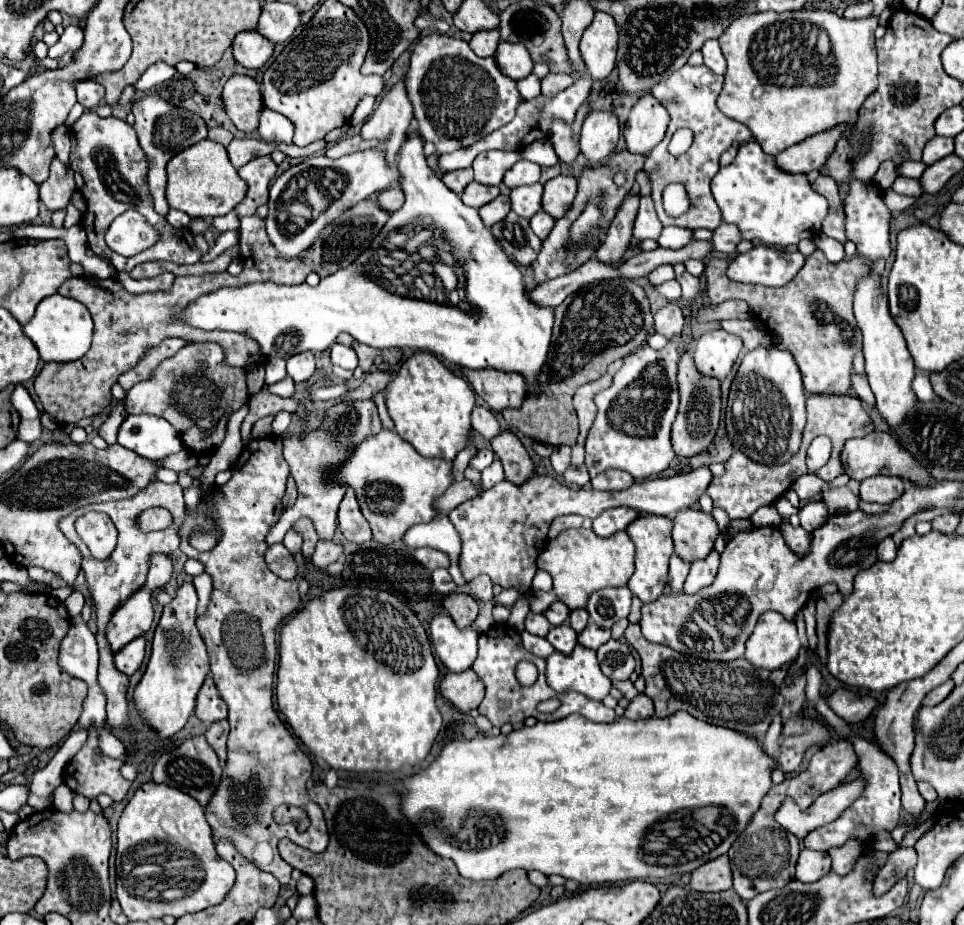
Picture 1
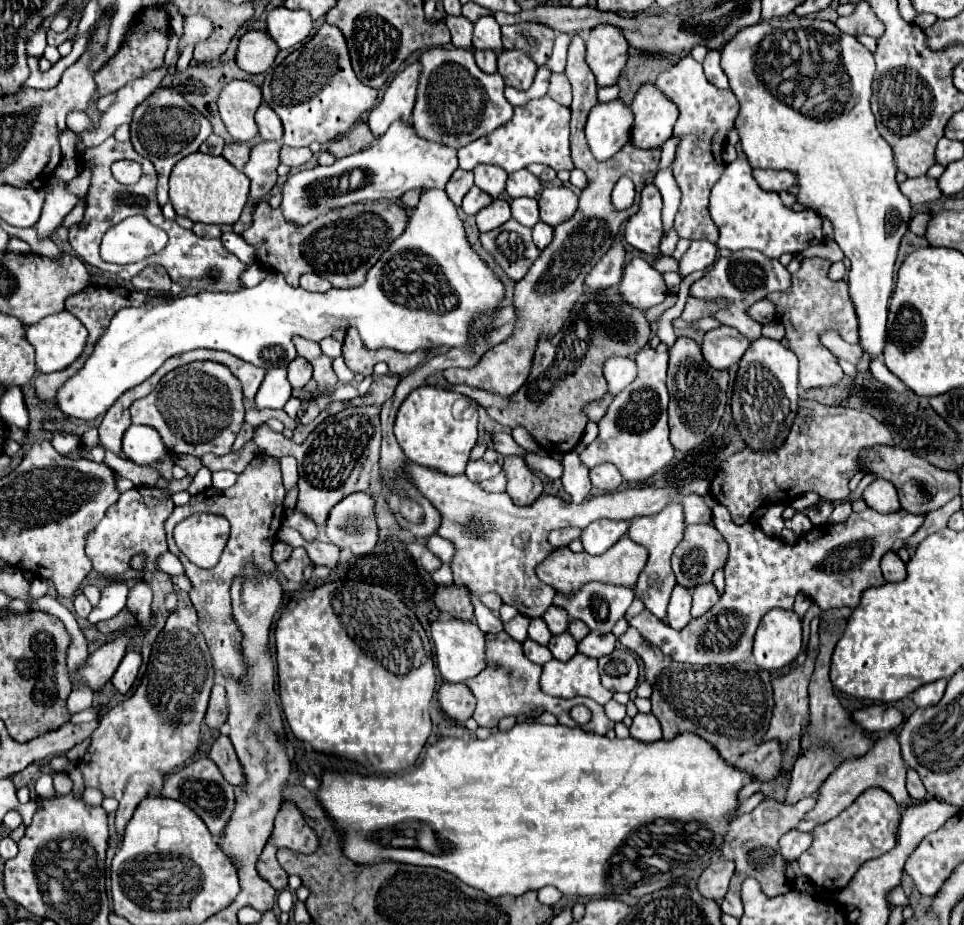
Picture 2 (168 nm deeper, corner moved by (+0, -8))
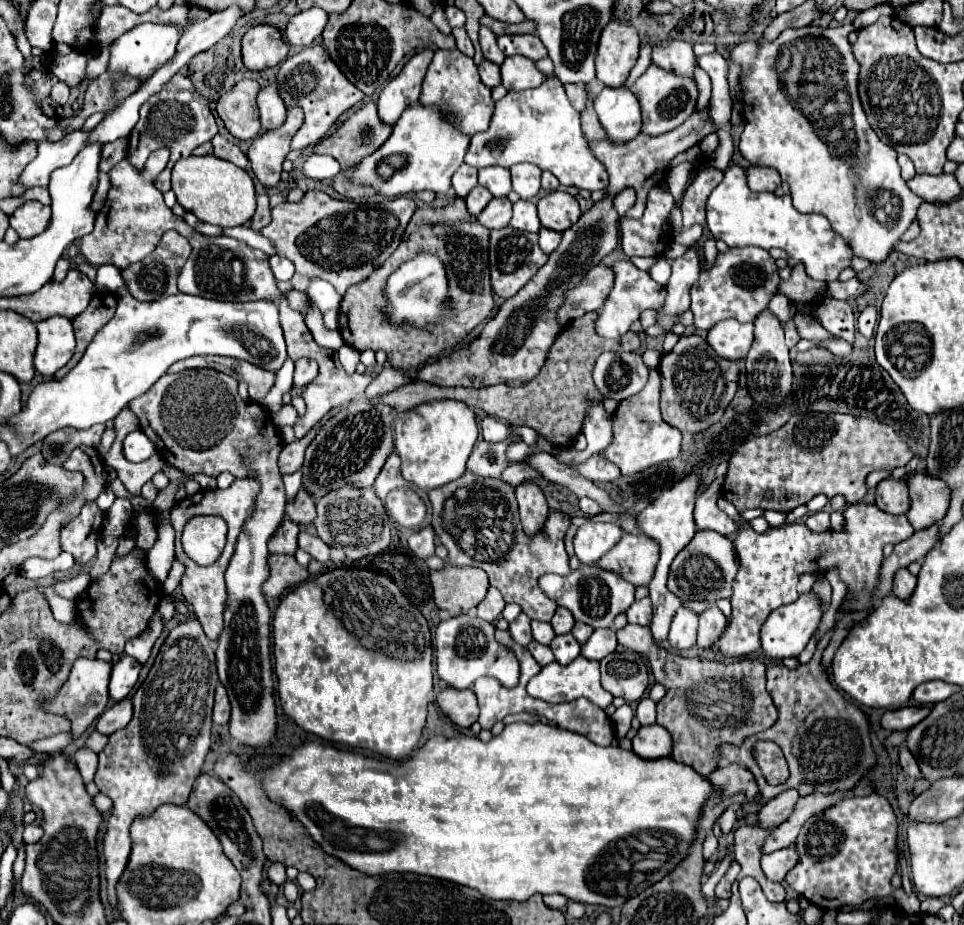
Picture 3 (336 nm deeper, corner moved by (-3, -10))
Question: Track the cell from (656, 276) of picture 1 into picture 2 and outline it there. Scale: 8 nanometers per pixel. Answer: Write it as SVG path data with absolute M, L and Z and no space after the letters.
M633 258L625 270L623 280L617 286L621 298L639 310L649 310L665 300L665 282L661 274L643 258Z

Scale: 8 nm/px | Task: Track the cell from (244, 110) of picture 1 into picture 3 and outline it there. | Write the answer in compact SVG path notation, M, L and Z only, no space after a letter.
M242 80L218 100L216 112L236 140L250 140L260 132L260 118L256 108L260 84L256 80Z

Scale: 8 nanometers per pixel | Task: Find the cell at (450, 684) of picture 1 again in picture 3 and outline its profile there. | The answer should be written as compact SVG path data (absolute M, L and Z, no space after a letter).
M446 688L438 694L438 706L458 726L470 728L478 720L478 702L472 690Z

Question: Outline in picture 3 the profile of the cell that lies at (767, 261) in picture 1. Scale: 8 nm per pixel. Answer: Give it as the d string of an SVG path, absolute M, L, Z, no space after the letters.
M730 248L726 254L718 254L710 270L702 270L694 282L690 296L690 310L694 312L694 324L700 330L710 330L714 324L736 318L740 322L754 322L762 310L768 308L770 298L778 292L780 276L776 260L762 248Z

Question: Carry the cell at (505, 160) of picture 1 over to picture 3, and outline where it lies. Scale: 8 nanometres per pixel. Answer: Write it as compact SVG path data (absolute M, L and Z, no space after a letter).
M502 166L478 170L478 184L488 188L492 192L492 196L508 196L508 192L512 190L510 172Z

